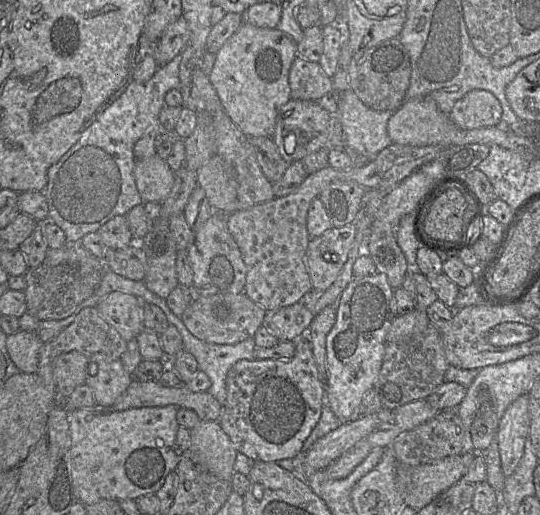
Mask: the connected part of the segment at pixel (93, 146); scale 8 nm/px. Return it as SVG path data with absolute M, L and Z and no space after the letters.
M178 54L170 62L159 66L147 82L132 81L78 141L49 167L47 184L40 192L48 204L48 219L64 231L66 242L80 242L86 234L97 232L113 217L127 215L133 207L144 204L134 177L134 146L159 123L166 93L179 88L180 61Z

